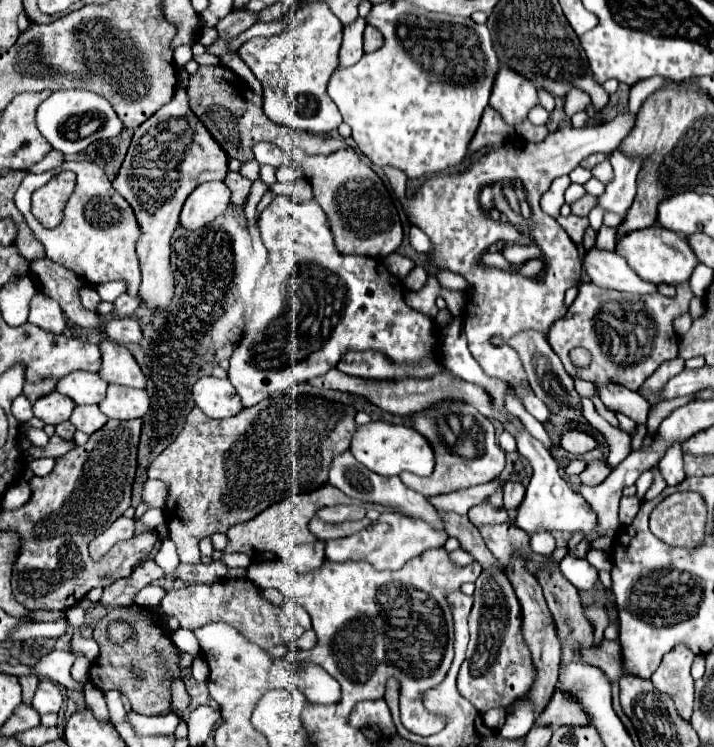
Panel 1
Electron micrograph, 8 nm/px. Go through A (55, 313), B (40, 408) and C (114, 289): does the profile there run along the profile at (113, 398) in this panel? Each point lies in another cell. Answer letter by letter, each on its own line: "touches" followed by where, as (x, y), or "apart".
A: apart
B: apart
C: apart

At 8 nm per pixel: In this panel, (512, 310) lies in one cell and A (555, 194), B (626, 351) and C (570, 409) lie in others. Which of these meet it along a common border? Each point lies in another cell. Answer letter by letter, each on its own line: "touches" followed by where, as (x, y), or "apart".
A: touches (546, 191)
B: touches (556, 320)
C: touches (517, 351)

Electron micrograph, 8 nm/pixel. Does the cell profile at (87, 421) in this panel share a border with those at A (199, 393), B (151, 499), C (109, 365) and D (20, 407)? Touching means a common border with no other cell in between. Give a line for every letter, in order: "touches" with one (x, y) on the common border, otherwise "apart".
A: apart
B: apart
C: apart
D: apart

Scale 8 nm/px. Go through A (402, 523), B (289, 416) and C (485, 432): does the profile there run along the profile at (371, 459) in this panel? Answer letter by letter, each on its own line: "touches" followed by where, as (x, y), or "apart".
A: apart
B: touches (352, 437)
C: touches (433, 452)

